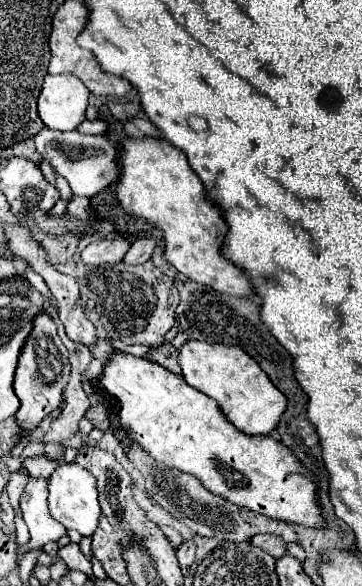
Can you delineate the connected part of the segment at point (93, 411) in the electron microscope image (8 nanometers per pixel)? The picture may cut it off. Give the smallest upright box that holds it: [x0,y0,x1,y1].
[85,405,109,431]

